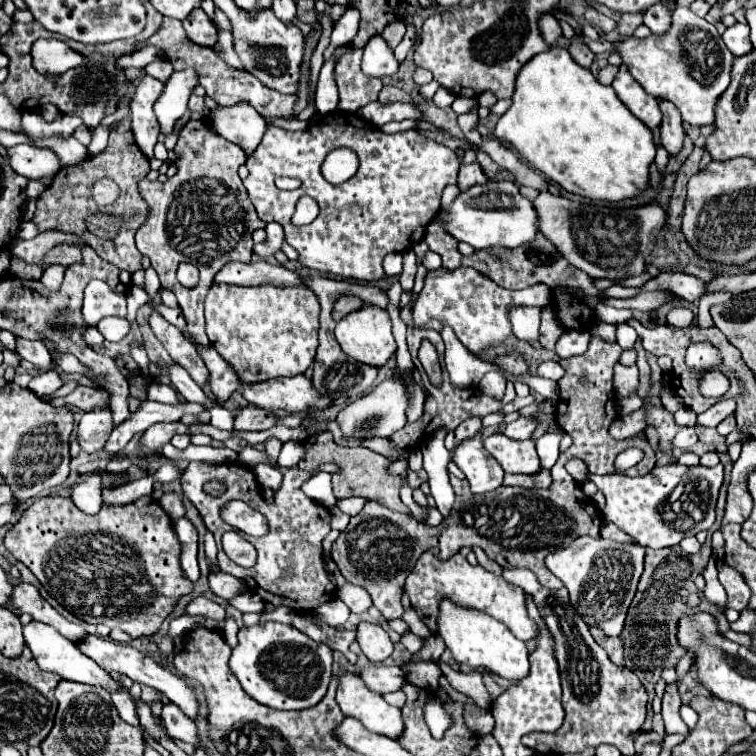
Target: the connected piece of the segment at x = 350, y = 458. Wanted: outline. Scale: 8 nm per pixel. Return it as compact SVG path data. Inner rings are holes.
M320 432L312 444L306 444L306 456L298 464L300 470L304 470L308 474L316 474L322 464L332 462L332 464L336 464L340 468L338 472L332 474L332 490L334 490L336 500L350 498L350 496L360 496L360 498L366 498L366 500L374 500L374 502L378 502L378 504L382 504L382 506L386 506L390 510L408 514L408 508L400 500L402 478L392 476L388 472L388 466L392 464L392 460L388 460L386 456L382 456L378 452L372 452L366 446L346 448L346 446L340 446L340 444L336 444L332 440L326 442L326 436L330 436L330 432ZM386 494L392 494L392 498L384 498Z

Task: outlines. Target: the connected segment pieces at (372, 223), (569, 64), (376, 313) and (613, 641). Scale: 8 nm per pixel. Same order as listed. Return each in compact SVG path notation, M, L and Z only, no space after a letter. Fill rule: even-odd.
M342 110L324 116L320 122L314 122L310 128L302 132L290 132L284 128L268 128L258 148L246 160L246 168L248 168L248 176L244 178L244 188L248 190L250 202L254 204L258 218L262 222L278 222L284 226L288 234L288 244L298 250L300 254L298 260L302 262L302 266L340 276L344 280L354 278L354 280L366 280L366 282L384 278L382 260L386 254L410 250L418 240L422 240L424 228L438 214L440 194L444 186L458 182L458 158L454 150L434 140L428 140L418 130L384 134L376 126L370 126L358 114L344 114L344 120L342 120ZM334 148L350 148L358 154L358 160L360 160L360 166L354 178L338 186L328 184L320 172L324 158ZM276 176L298 178L302 186L292 192L278 190L274 184ZM300 196L310 196L320 206L320 214L308 226L294 226L290 222L294 214L294 206L300 200Z
M550 48L530 58L516 76L512 106L500 116L494 136L510 144L522 158L572 194L590 200L622 200L636 196L648 182L648 166L656 156L650 128L640 122L614 94L612 86L596 80L590 68L574 62L566 48Z
M364 304L360 310L354 310L346 314L340 322L336 322L336 340L348 356L356 358L358 362L378 366L378 368L384 366L390 360L390 356L394 356L396 352L390 314L386 308L380 308L374 304Z
M590 628L590 632L592 632L594 640L608 652L610 660L612 660L616 666L622 666L622 664L624 664L624 658L622 658L622 640L620 640L620 638L610 638L610 636L602 634L602 632L596 630L596 628Z

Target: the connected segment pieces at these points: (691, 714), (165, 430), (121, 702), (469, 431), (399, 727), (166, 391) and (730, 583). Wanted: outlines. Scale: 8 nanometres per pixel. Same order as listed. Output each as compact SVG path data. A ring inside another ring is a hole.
M684 704L682 708L680 708L680 716L682 716L682 720L686 722L686 726L692 730L692 728L696 728L696 722L698 722L698 714L696 714L696 710L692 708L692 706L688 706L688 704Z
M158 422L154 426L150 426L142 438L140 438L140 446L144 448L152 448L156 454L162 454L162 446L170 442L170 438L176 434L176 432L186 432L188 434L188 426L182 424L182 422Z
M122 686L122 690L114 690L112 692L112 702L114 706L118 708L118 714L120 718L124 718L128 724L132 726L140 726L140 718L138 718L138 712L136 712L136 702L132 700L130 696L130 690Z
M472 416L472 418L464 420L464 422L454 430L456 442L460 442L460 440L464 440L464 438L472 438L472 436L476 436L476 434L480 434L480 432L482 432L482 418L480 418L480 416Z
M340 672L336 702L340 704L344 716L360 718L372 732L384 734L388 738L398 738L404 730L400 708L390 706L380 694L372 692L358 672Z
M152 382L148 386L148 400L158 400L158 402L166 402L166 404L176 404L178 396L176 390L170 384L162 384L162 382Z
M720 560L718 562L718 580L726 588L726 594L728 594L727 608L739 612L746 609L752 592L750 592L750 586L746 584L744 576L736 568L732 568Z

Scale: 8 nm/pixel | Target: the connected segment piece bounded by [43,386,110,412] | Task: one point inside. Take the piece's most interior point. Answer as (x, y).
(86, 398)

